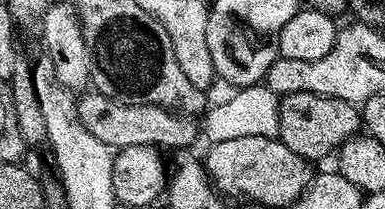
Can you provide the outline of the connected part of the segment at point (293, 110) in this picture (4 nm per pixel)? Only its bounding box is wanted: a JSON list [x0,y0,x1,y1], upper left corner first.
[277,93,363,161]

